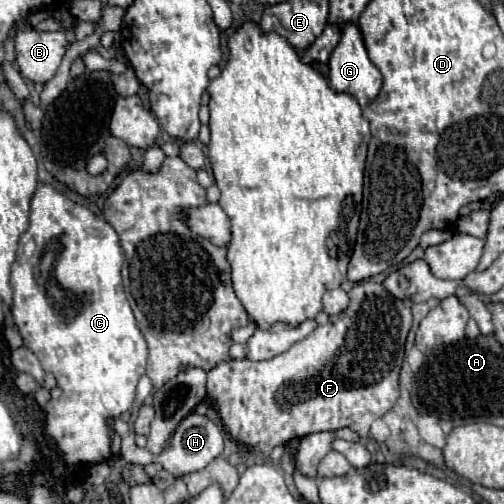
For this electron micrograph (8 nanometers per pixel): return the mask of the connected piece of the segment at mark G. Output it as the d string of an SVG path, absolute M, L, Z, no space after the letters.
M347 24L341 32L341 40L337 44L337 48L331 54L329 60L329 84L335 92L347 92L351 96L355 96L359 100L359 106L365 108L369 102L373 102L381 90L381 72L371 64L361 32L357 28L357 24Z

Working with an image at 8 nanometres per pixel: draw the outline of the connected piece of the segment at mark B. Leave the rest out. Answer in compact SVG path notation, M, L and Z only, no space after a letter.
M29 16L15 20L17 32L13 36L13 42L19 72L31 82L45 84L55 76L69 48L69 42L65 38L65 32L39 32L35 28L25 28L27 24Z

